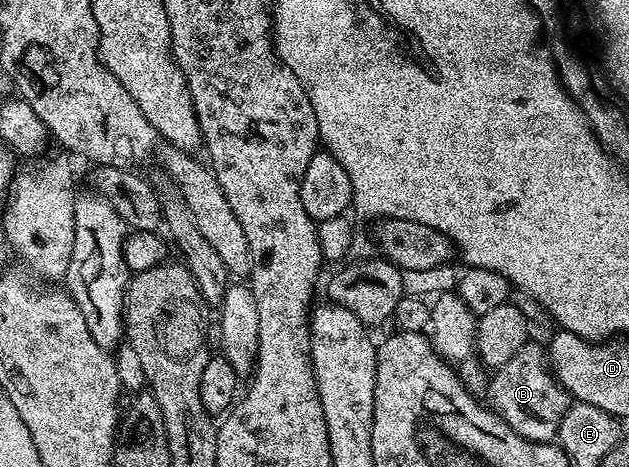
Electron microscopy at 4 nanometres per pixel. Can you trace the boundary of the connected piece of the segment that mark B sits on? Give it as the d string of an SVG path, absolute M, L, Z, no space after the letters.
M528 342L504 366L500 366L490 377L488 393L489 407L493 408L516 434L538 444L549 444L557 437L558 427L564 414L570 409L572 397L559 384L548 363L548 352L534 342Z

